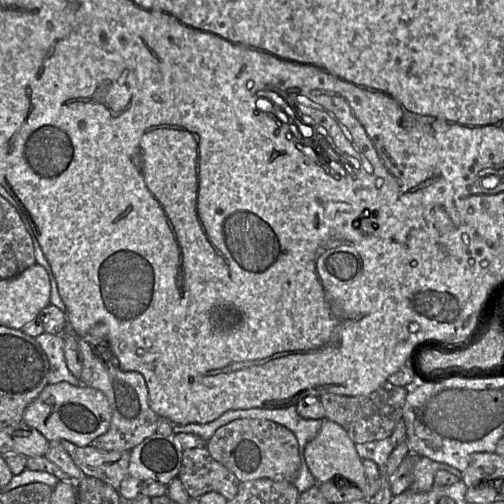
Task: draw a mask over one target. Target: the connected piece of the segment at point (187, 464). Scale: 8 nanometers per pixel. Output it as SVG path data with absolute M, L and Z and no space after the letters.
M205 446L183 450L178 477L189 496L197 499L207 492L214 491L229 501L236 496L241 483L230 470L210 455Z

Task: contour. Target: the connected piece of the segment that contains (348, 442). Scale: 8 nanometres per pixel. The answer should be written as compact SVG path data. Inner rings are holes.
M324 419L322 427L320 428L317 435L307 443L304 449L304 456L306 464L311 474L316 479L317 484L325 482L334 482L335 479L349 481L349 483L353 483L353 485L358 487L363 492L364 497L366 477L365 470L363 467L363 461L355 449L355 443L351 440L351 438L342 426L331 420Z

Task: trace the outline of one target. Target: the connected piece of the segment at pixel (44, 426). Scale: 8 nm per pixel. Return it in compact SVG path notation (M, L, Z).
M62 381L48 384L25 408L22 421L40 431L50 442L66 440L85 447L91 445L96 437L108 431L111 415L109 402L103 392L84 384L75 386Z

